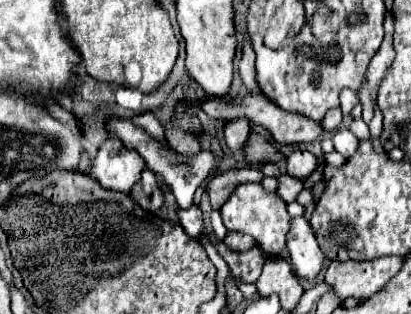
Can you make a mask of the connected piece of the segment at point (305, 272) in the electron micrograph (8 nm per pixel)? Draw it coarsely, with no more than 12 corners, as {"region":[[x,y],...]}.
{"region":[[293,218],[287,252],[295,274],[313,282],[323,252],[311,224]]}

